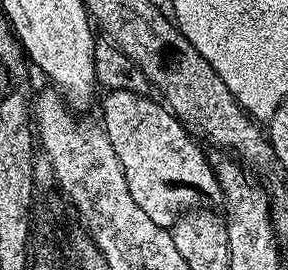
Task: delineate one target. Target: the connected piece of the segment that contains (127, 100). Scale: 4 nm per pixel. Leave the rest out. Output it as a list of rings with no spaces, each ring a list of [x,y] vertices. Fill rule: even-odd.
[[[107,91],[104,96],[103,119],[101,118],[103,132],[109,137],[109,145],[113,145],[113,153],[117,153],[117,161],[121,161],[121,169],[125,173],[125,181],[129,185],[129,193],[133,196],[133,201],[137,201],[137,206],[140,207],[142,211],[156,223],[156,225],[161,225],[162,227],[170,229],[184,211],[202,204],[199,203],[202,199],[208,199],[209,202],[216,204],[222,200],[223,190],[219,188],[219,182],[215,176],[215,168],[212,165],[212,162],[209,159],[207,161],[206,157],[203,156],[202,151],[195,145],[196,140],[193,138],[192,133],[167,110],[162,102],[156,101],[154,98],[151,100],[151,97],[148,97],[147,95],[138,95],[137,93],[129,93],[128,91]]]

